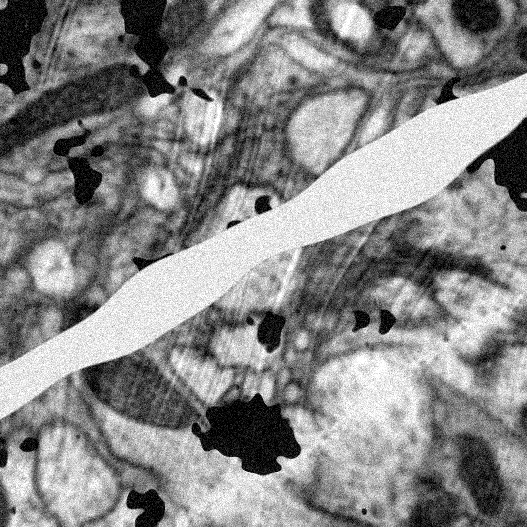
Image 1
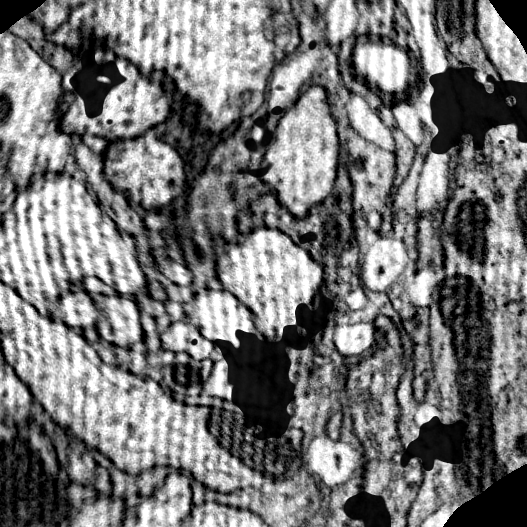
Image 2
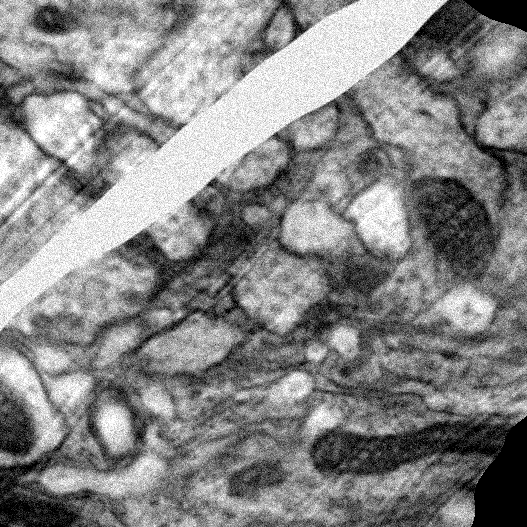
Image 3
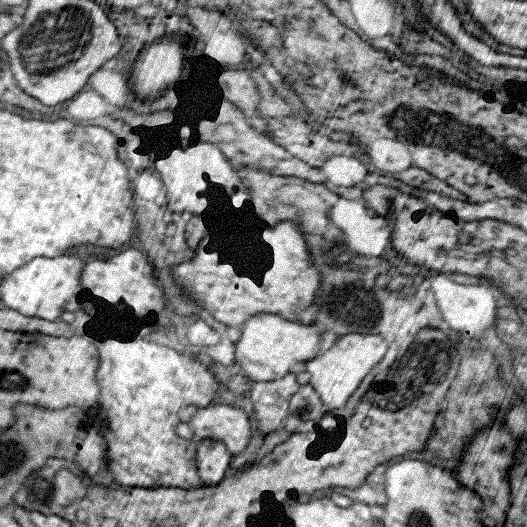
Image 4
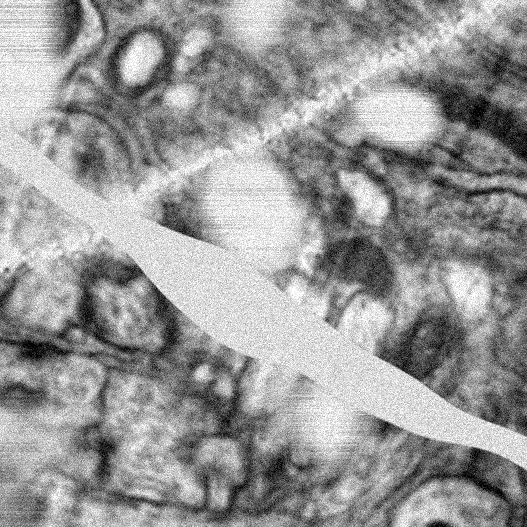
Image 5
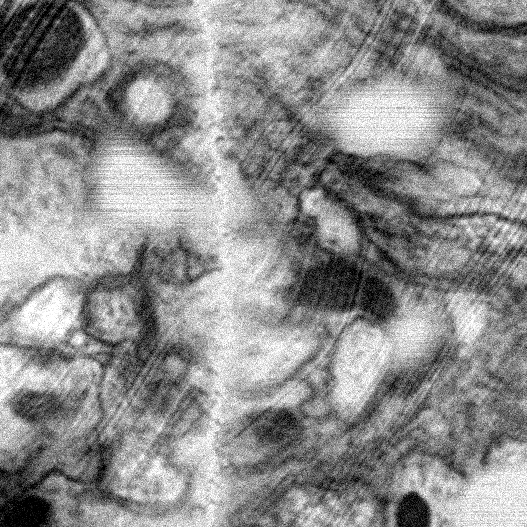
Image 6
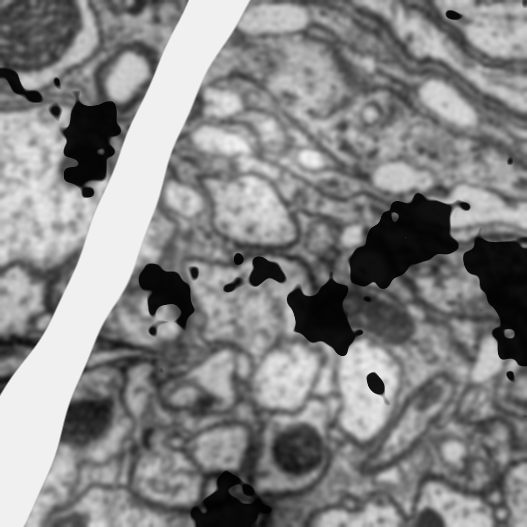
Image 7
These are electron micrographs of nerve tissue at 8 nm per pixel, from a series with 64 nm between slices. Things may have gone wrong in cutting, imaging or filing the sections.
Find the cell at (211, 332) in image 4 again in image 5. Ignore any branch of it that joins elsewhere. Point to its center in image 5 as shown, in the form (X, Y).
(203, 375)

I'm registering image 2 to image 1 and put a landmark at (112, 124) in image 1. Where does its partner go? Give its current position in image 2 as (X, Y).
(429, 326)

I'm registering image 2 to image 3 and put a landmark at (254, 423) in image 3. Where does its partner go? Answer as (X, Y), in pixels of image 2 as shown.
(407, 228)

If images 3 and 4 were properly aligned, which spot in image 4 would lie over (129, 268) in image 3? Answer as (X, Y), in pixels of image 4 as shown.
(105, 221)

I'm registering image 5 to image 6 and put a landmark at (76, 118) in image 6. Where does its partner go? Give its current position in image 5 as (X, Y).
(73, 95)

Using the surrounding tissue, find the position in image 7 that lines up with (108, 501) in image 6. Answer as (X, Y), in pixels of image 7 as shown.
(136, 503)

